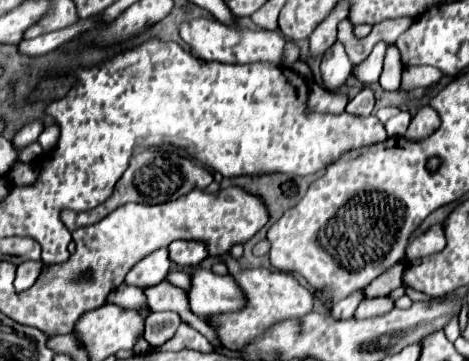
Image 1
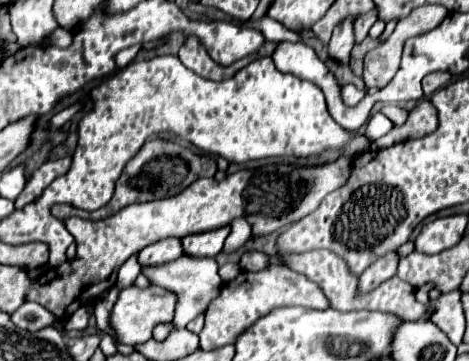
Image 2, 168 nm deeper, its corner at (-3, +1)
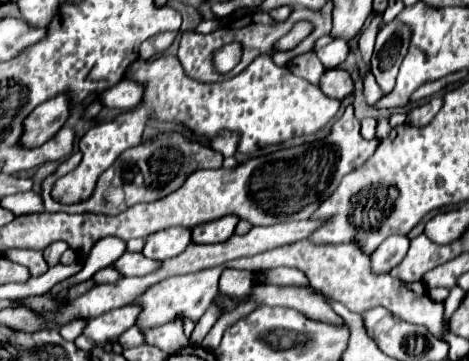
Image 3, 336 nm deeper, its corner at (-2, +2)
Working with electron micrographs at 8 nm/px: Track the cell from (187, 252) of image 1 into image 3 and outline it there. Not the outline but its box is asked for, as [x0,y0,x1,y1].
[191,216,239,244]

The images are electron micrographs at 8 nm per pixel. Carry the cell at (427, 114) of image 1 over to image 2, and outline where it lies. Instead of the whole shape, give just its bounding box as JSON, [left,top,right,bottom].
[376,99,438,149]

